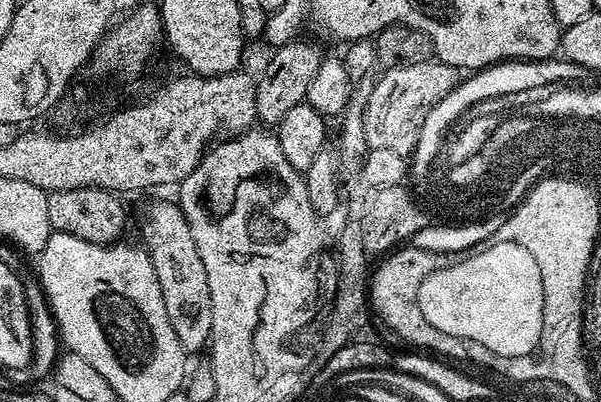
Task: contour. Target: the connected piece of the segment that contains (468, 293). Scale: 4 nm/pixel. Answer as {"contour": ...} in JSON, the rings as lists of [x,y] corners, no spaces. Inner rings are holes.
{"contour":[[[498,245],[498,249],[490,249],[490,253],[462,257],[455,265],[447,263],[444,268],[432,271],[432,275],[420,283],[418,302],[424,319],[446,339],[462,333],[462,337],[475,337],[482,345],[498,349],[498,353],[526,353],[526,349],[538,341],[538,325],[542,325],[542,285],[538,285],[534,261],[530,261],[522,249],[514,249],[514,245]]]}

